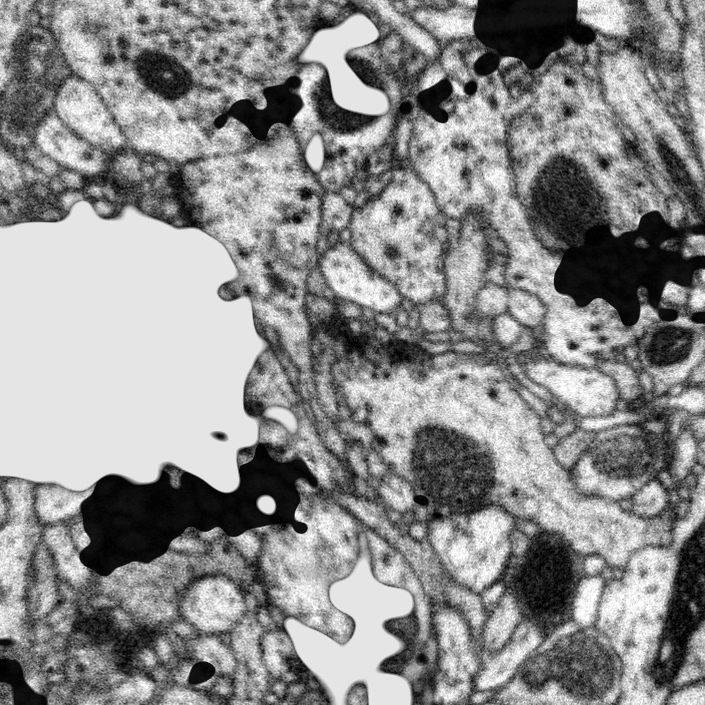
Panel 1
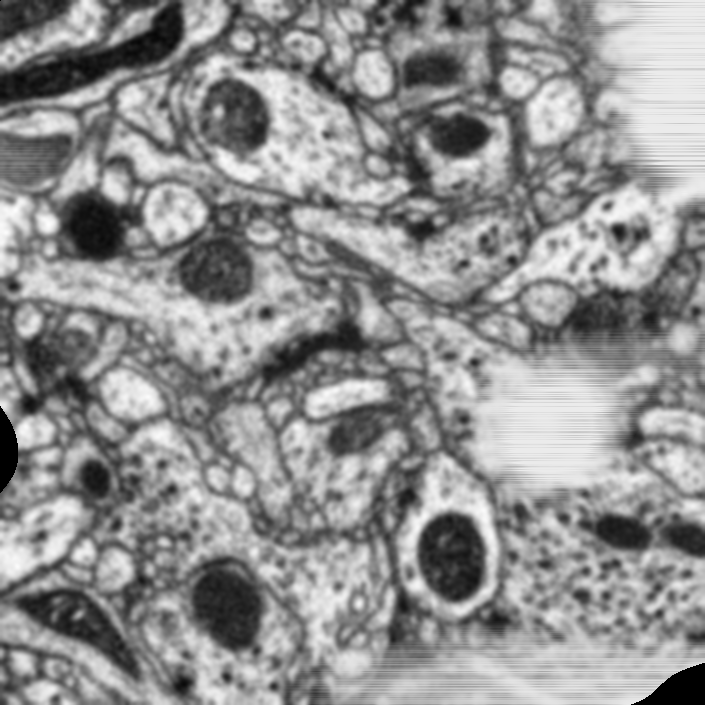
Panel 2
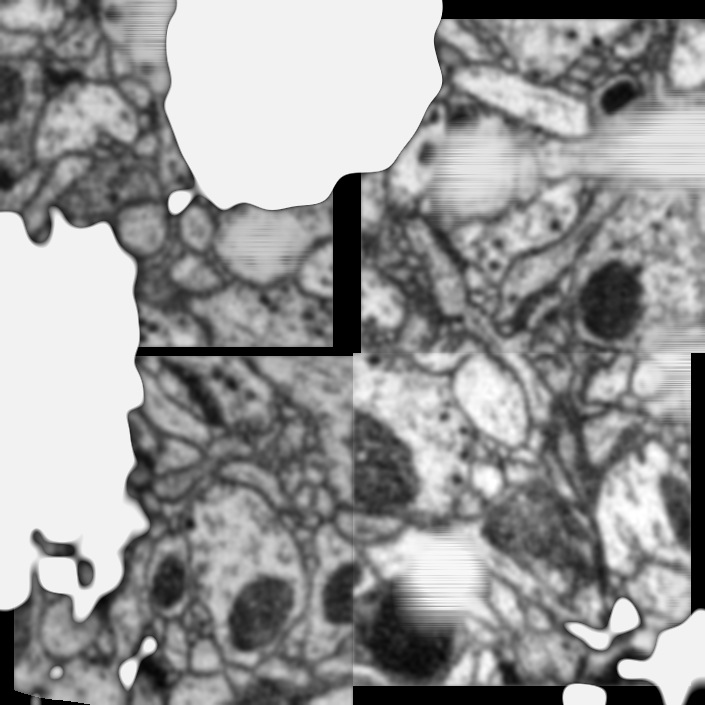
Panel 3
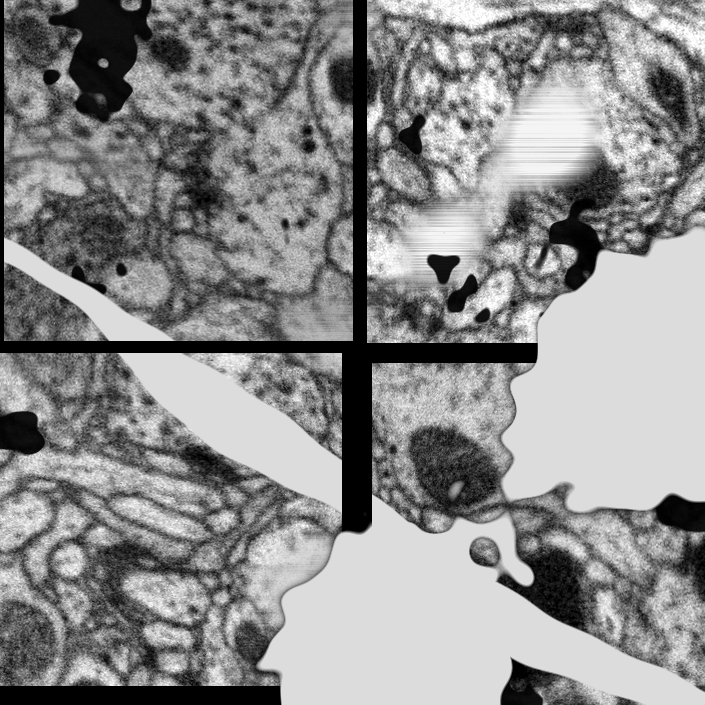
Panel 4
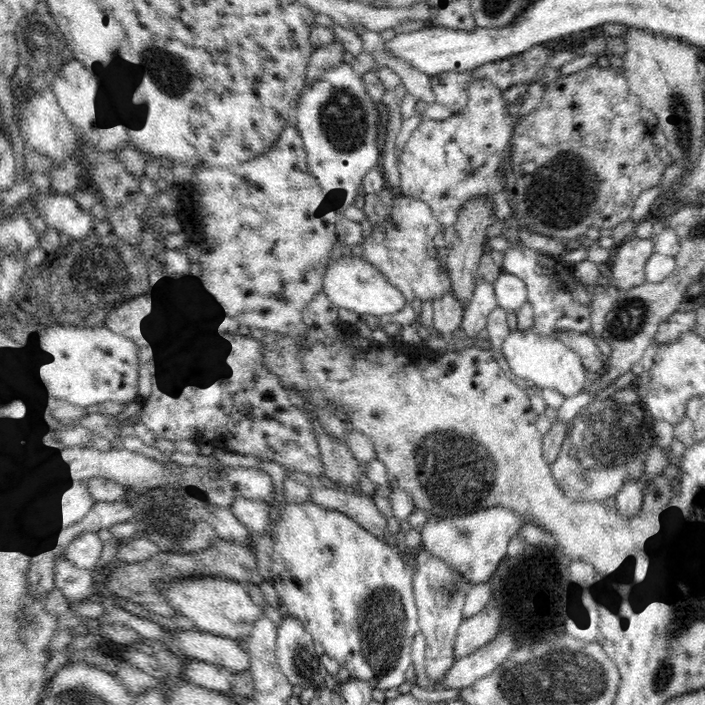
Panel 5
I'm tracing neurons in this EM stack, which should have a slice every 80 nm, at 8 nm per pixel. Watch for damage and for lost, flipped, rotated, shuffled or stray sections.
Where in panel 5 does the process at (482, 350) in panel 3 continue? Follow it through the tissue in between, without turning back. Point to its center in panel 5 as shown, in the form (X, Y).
(447, 313)

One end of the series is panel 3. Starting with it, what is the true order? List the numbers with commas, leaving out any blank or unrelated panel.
3, 4, 5, 1, 2

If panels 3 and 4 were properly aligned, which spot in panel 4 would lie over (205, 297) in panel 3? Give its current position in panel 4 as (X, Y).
(250, 318)

